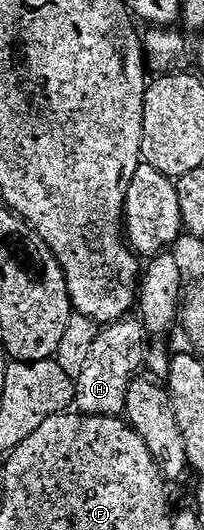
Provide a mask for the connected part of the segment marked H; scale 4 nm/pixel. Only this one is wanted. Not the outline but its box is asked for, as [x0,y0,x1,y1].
[74,316,145,415]

